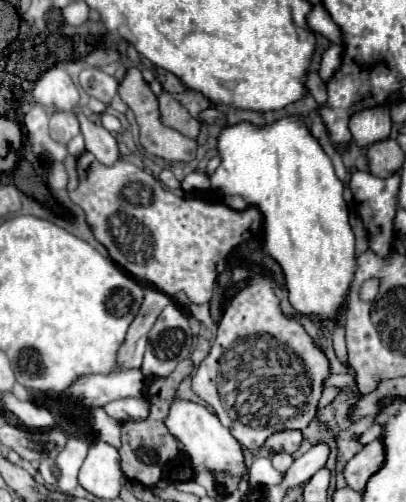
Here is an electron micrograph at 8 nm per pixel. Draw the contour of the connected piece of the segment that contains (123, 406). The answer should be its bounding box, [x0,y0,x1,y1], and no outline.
[104,397,150,423]

